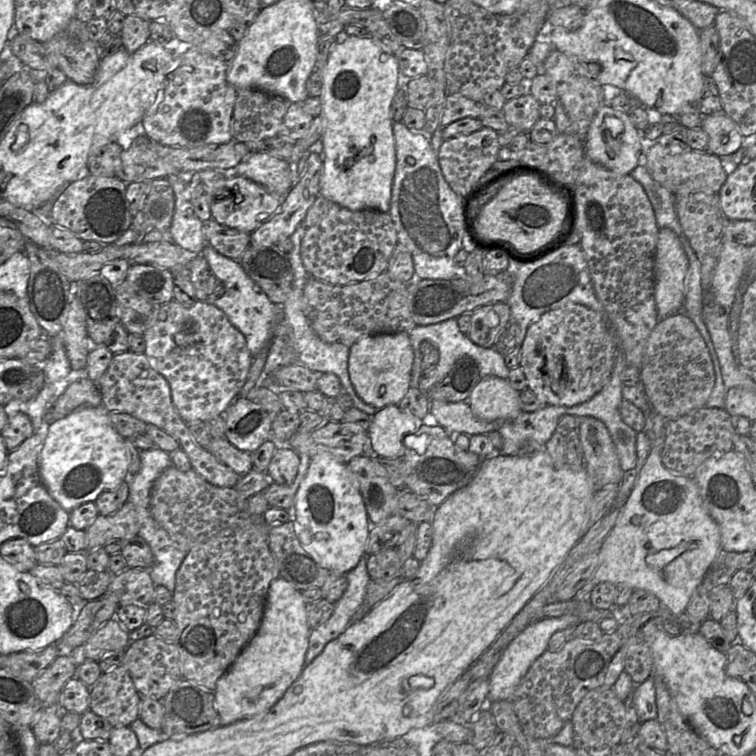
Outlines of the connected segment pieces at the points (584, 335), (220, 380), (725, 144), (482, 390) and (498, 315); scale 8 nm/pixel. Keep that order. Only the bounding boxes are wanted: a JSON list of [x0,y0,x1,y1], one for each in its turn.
[[520,303,615,407],[143,300,253,423],[701,111,743,157],[467,376,523,420],[468,302,511,348]]

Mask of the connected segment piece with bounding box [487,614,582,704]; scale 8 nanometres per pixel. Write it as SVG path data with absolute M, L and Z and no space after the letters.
M567 614L557 618L545 618L529 623L525 629L509 643L499 661L494 666L488 678L490 690L487 697L487 704L510 699L531 665L547 650L551 636L557 631L570 631L580 623L582 622L579 618L573 614Z

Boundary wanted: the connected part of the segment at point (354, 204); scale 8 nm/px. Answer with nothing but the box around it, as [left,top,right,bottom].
[320,36,399,212]

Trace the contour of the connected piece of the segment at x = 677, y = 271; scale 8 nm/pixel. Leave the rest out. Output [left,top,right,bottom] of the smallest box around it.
[654,228,688,320]

